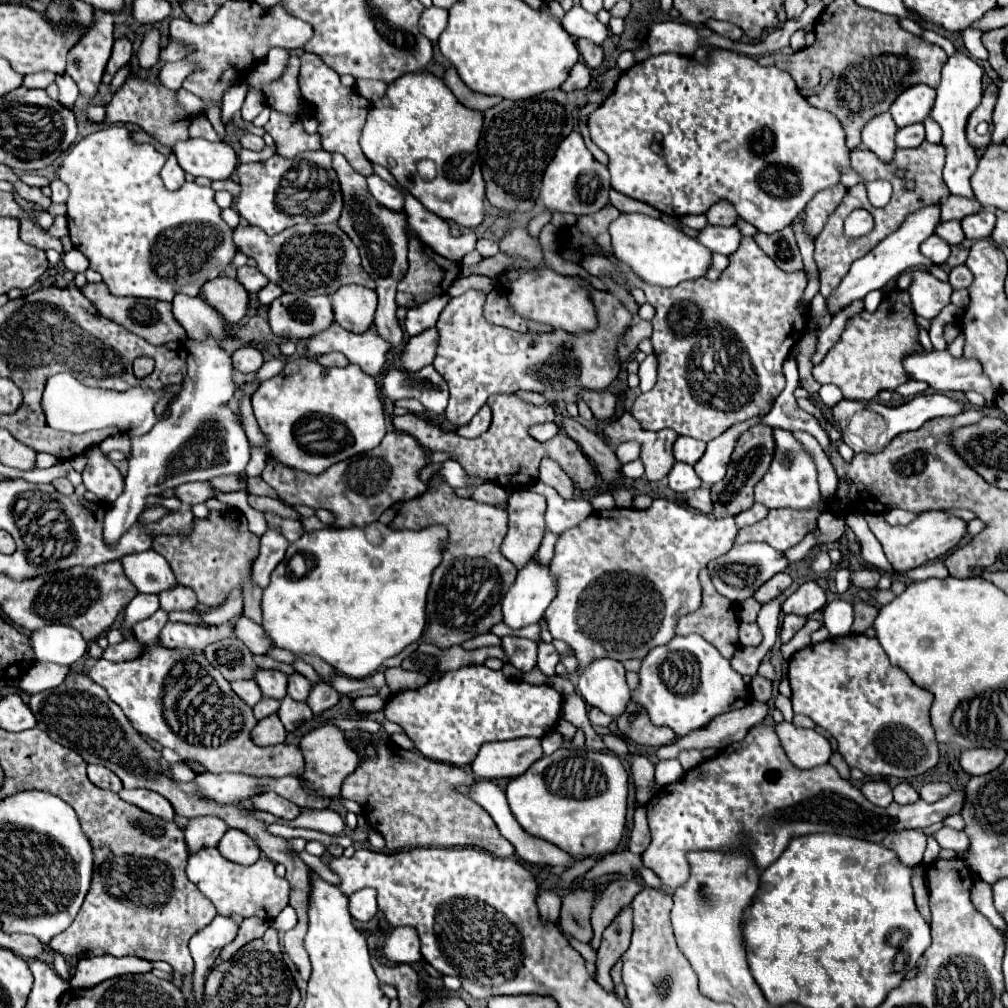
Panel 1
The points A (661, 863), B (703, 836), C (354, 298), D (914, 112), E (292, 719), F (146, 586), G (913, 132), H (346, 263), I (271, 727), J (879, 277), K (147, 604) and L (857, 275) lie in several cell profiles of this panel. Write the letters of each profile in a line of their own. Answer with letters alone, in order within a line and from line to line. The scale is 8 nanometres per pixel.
A B
C
D
E
F
G
H
I
J L
K

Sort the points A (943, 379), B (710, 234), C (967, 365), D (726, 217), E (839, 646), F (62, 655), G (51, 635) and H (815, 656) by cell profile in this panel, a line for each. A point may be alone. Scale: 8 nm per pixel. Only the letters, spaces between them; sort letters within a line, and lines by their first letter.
A C
B
D
E H
F G

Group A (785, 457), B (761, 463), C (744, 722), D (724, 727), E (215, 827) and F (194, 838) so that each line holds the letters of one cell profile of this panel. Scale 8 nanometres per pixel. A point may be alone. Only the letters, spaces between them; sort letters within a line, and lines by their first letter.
A
B
C D
E F

